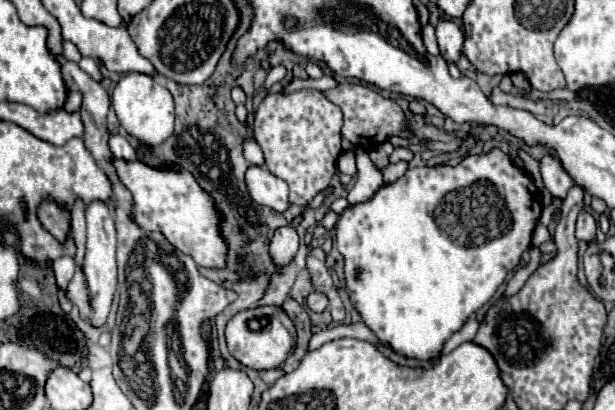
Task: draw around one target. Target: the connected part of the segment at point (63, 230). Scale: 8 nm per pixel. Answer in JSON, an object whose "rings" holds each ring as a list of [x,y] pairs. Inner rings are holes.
{"rings":[[[43,200],[37,206],[37,218],[41,226],[59,242],[67,240],[71,228],[71,212],[53,200]]]}

